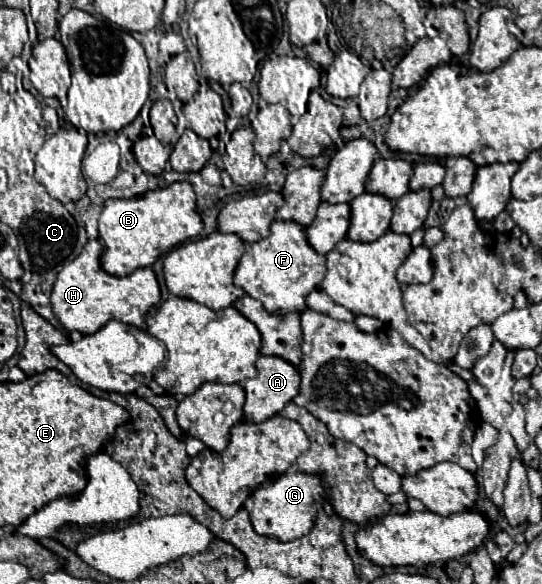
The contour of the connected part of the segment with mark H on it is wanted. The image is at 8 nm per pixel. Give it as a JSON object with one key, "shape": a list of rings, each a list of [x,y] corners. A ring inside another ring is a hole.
{"shape":[[[89,240],[81,254],[61,268],[51,290],[51,310],[57,322],[67,330],[77,330],[81,334],[93,334],[109,320],[119,320],[123,324],[145,330],[145,314],[151,306],[161,300],[159,284],[151,268],[139,268],[125,278],[111,276],[101,270],[101,244]]]}

